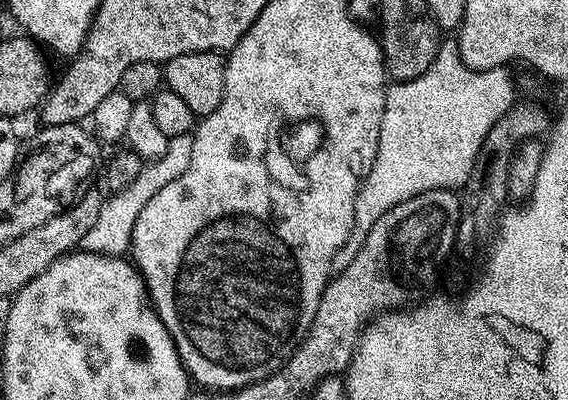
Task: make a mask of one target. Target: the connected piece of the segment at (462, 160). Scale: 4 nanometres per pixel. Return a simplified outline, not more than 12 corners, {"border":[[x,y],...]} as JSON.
{"border":[[445,40],[384,94],[376,158],[330,274],[386,211],[467,186],[515,104],[507,66]]}

